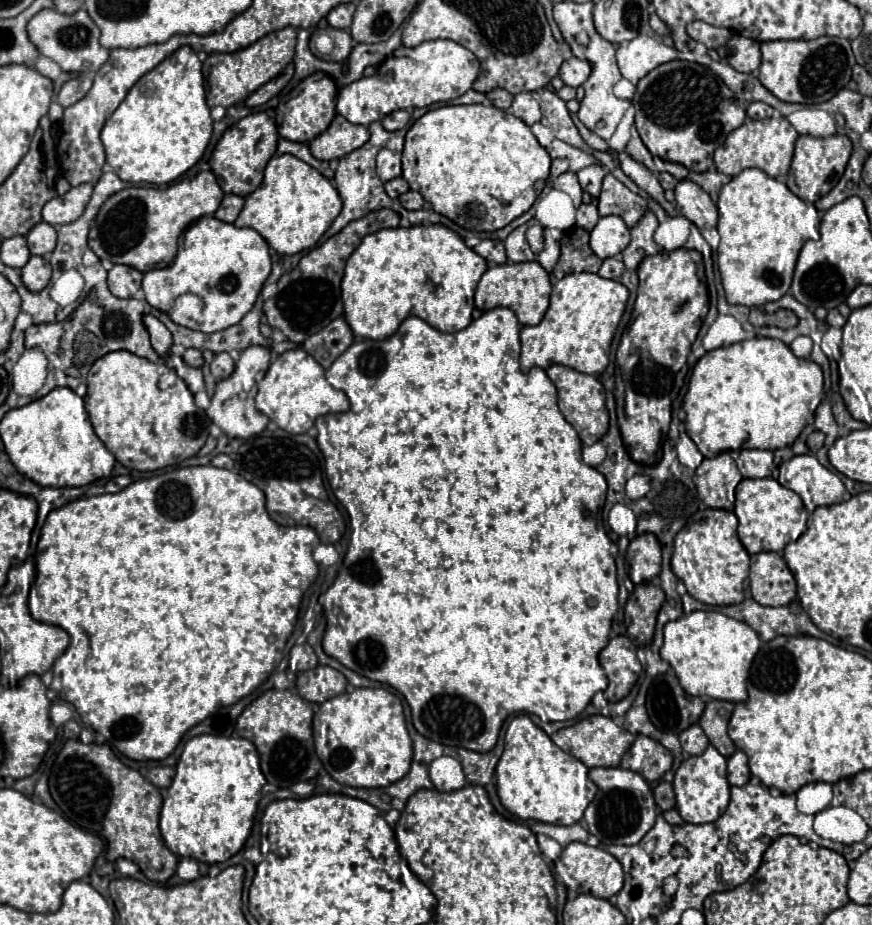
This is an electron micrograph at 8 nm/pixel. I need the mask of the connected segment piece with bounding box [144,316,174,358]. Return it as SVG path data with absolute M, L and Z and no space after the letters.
M144 316L144 324L146 324L148 332L150 332L150 342L152 342L154 350L156 350L160 356L166 358L166 356L170 354L172 344L174 344L170 330L168 330L158 318L154 318L154 316Z

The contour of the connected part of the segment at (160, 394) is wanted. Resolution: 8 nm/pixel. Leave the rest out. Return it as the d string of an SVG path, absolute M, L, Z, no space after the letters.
M126 350L110 352L92 364L86 376L86 384L88 394L84 396L84 402L96 436L106 444L106 448L110 448L116 460L130 470L154 472L166 466L174 466L198 454L198 450L208 438L210 420L206 418L204 410L194 404L194 396L184 384L184 380L178 378L178 374L164 362L150 362Z

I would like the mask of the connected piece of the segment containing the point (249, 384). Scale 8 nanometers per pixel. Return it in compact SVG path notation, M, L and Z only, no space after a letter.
M248 346L246 350L242 350L236 362L234 374L216 384L216 392L212 396L212 404L208 406L206 414L216 426L224 430L226 436L244 440L244 438L260 434L266 428L268 418L256 408L254 398L256 398L256 384L262 380L268 366L270 366L270 350L264 346Z

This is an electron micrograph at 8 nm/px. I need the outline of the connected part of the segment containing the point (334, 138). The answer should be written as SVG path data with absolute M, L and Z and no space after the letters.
M338 114L332 120L330 128L310 142L310 150L314 158L328 162L334 158L342 158L352 150L364 146L368 138L370 138L370 132L366 126L350 124L346 118Z

